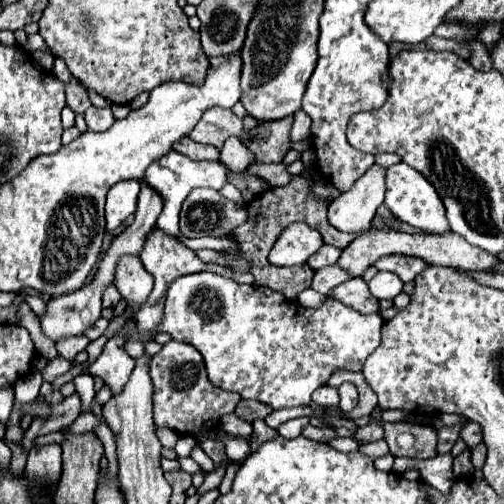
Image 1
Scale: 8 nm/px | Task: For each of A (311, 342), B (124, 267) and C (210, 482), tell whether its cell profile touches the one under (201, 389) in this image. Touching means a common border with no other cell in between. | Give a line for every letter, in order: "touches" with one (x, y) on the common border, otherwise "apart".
A: touches (206, 368)
B: apart
C: apart

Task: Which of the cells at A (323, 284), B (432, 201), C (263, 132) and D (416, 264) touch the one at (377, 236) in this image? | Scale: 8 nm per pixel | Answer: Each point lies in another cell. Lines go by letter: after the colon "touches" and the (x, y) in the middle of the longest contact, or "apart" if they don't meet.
A: touches (343, 269)
B: touches (439, 234)
C: apart
D: touches (404, 254)

